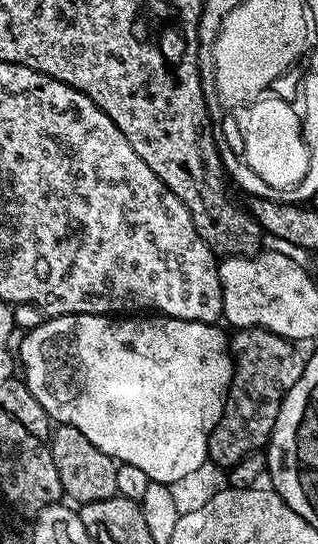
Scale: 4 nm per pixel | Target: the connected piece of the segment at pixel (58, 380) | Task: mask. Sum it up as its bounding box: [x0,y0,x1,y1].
[17,314,235,486]

